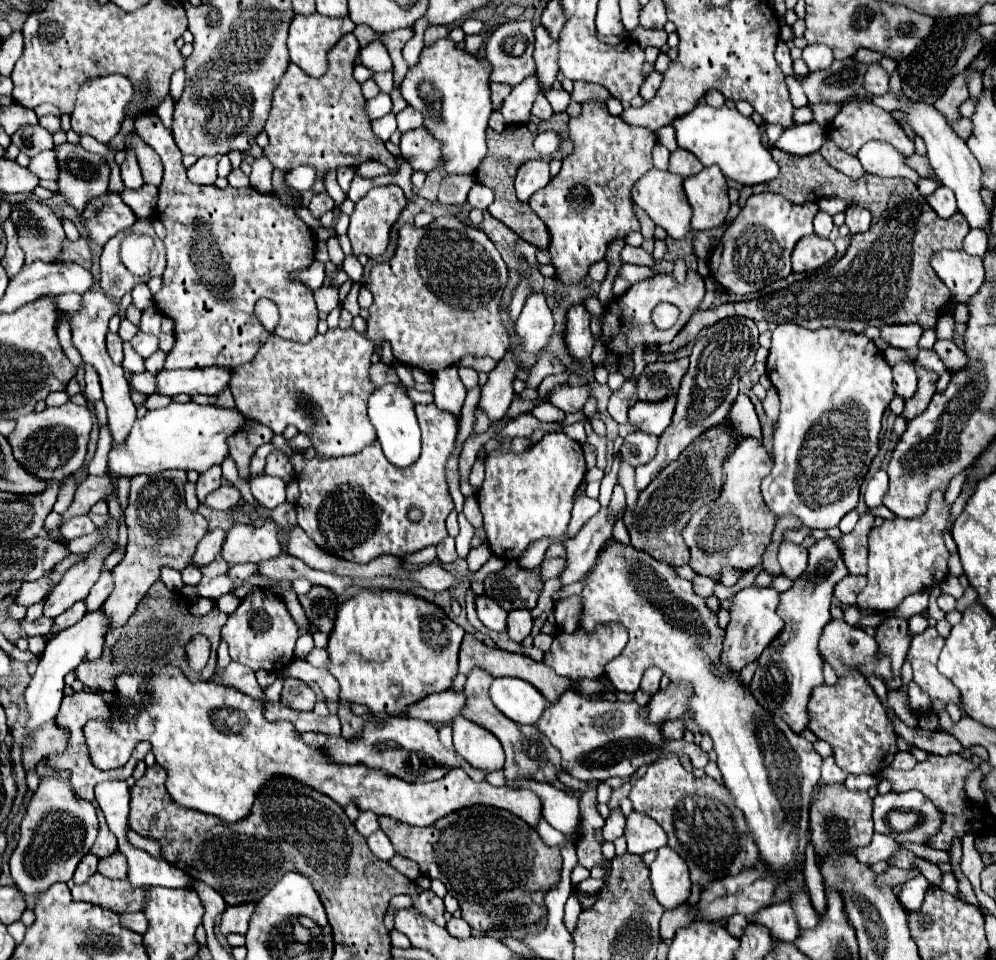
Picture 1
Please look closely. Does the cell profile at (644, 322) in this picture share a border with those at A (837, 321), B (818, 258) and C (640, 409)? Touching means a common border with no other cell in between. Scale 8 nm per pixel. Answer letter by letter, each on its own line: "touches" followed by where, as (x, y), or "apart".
A: touches (680, 330)
B: apart
C: apart

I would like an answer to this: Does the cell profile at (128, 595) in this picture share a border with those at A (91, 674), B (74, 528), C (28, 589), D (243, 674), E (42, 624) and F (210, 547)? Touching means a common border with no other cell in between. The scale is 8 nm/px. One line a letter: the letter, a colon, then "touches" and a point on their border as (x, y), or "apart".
A: touches (135, 609)
B: apart
C: apart
D: apart
E: apart
F: touches (196, 546)

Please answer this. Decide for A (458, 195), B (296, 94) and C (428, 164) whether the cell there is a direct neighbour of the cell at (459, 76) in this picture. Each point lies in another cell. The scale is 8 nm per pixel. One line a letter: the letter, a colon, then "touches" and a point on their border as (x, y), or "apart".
A: touches (465, 174)
B: touches (404, 76)
C: touches (434, 141)

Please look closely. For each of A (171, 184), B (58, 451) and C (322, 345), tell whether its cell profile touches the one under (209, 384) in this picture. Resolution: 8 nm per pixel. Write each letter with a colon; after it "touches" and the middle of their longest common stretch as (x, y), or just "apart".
A: touches (199, 368)
B: apart
C: touches (229, 378)

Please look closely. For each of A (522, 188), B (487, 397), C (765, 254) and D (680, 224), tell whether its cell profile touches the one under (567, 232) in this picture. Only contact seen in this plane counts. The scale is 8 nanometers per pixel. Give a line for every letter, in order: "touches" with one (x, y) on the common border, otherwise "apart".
A: touches (538, 190)
B: apart
C: apart
D: touches (635, 183)

